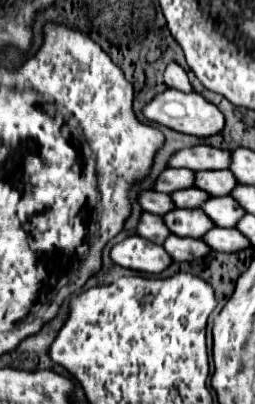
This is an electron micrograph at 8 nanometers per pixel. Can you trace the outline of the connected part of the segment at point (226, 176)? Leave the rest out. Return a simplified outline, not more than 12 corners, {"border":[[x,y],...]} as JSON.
{"border":[[200,170],[194,186],[224,196],[236,178],[228,170]]}

